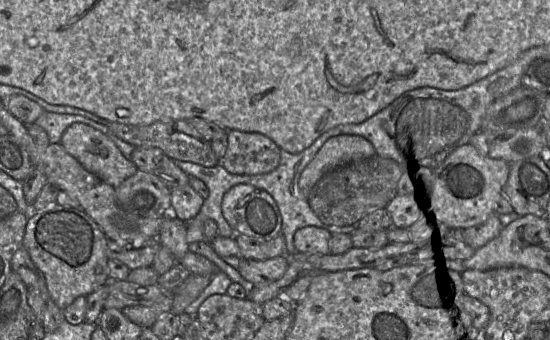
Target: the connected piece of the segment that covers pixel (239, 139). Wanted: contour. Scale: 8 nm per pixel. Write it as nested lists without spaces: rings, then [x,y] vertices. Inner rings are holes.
[[[228,130],[225,155],[218,161],[229,173],[257,175],[274,170],[280,161],[280,148],[258,132]]]

